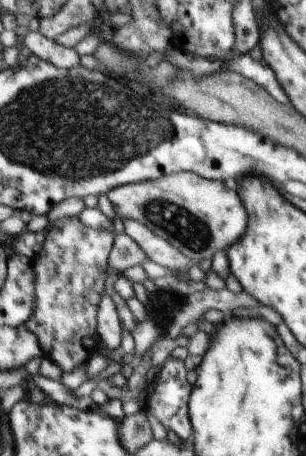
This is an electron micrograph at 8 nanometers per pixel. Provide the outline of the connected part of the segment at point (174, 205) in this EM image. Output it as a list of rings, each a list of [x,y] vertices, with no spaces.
[[[193,172],[175,173],[153,181],[126,184],[113,189],[113,193],[109,193],[109,199],[113,201],[121,219],[135,219],[139,223],[145,223],[162,239],[169,241],[186,257],[198,263],[204,259],[213,259],[215,256],[213,253],[237,243],[245,235],[247,223],[249,223],[249,215],[247,215],[247,209],[243,207],[238,189],[233,191],[221,181],[211,181]]]

